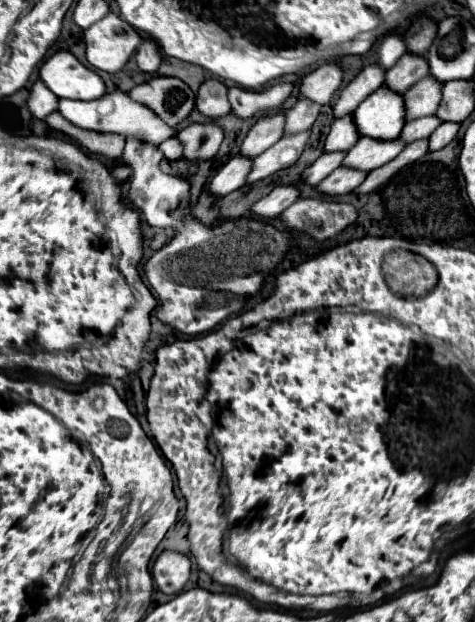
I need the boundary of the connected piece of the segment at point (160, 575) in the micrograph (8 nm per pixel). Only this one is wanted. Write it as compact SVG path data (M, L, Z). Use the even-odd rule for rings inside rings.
M162 551L152 565L152 577L162 593L174 595L190 579L190 561L178 551Z

